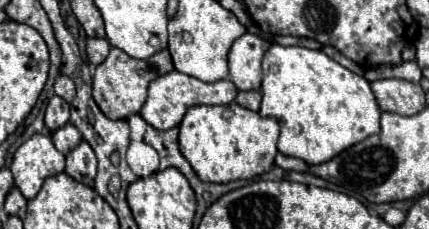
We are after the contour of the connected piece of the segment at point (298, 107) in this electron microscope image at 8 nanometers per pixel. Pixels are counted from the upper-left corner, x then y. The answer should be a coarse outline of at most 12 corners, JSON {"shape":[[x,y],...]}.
{"shape":[[272,44],[262,116],[320,164],[380,132],[364,76]]}

